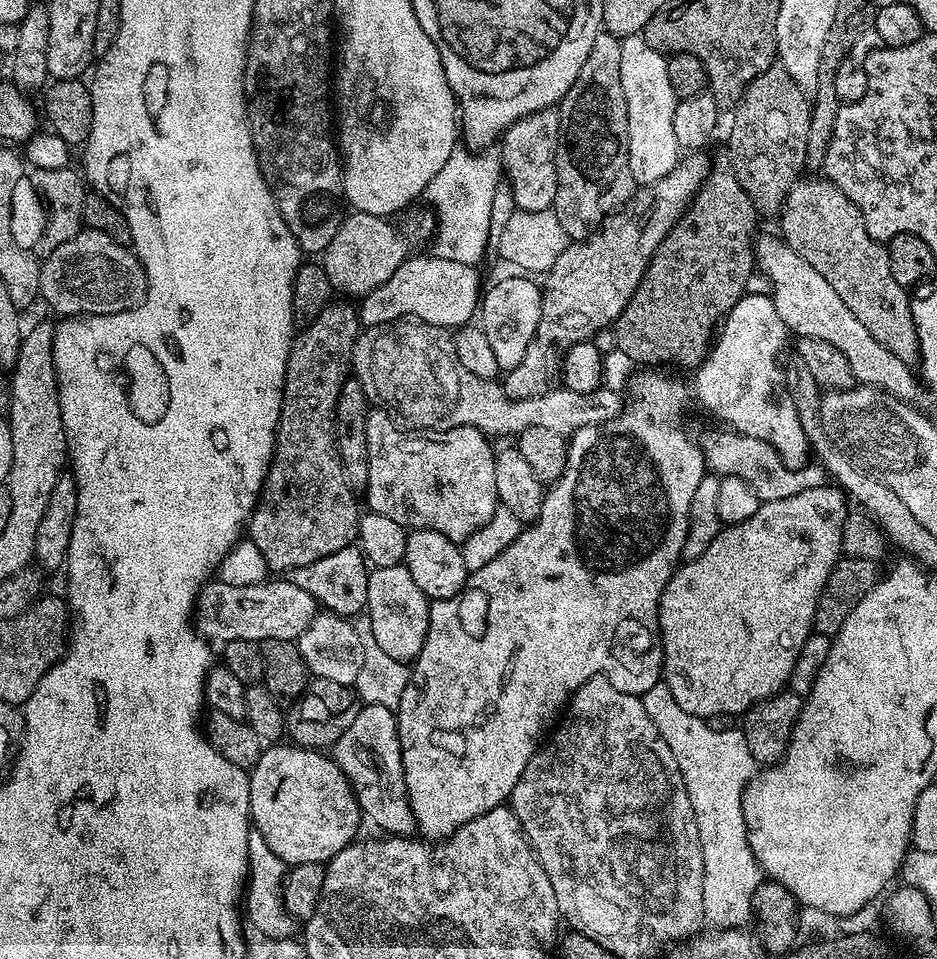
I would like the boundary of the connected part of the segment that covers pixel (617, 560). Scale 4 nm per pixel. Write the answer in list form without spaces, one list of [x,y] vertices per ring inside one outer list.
[[[656,370],[641,372],[644,373],[632,380],[632,409],[629,412],[628,409],[621,411],[620,415],[610,422],[586,426],[570,436],[565,469],[562,470],[561,477],[545,491],[540,516],[535,523],[529,523],[511,546],[497,554],[494,562],[488,562],[486,566],[482,566],[482,570],[471,573],[471,583],[457,596],[433,600],[428,605],[430,626],[426,642],[415,658],[410,682],[402,692],[400,704],[394,709],[408,801],[412,803],[412,813],[419,835],[425,841],[439,842],[449,839],[466,822],[501,807],[511,797],[518,778],[522,778],[522,770],[526,770],[530,758],[541,747],[546,733],[557,723],[562,709],[590,678],[610,674],[610,679],[631,696],[640,696],[649,692],[655,684],[661,683],[664,647],[660,645],[660,599],[662,590],[682,563],[688,537],[690,502],[694,502],[694,492],[698,490],[698,484],[706,475],[706,465],[699,443],[695,439],[691,440],[678,425],[671,424],[672,416],[680,416],[684,412],[684,399],[688,392],[684,389],[683,382],[671,380],[668,376],[659,376],[656,373],[659,371]]]

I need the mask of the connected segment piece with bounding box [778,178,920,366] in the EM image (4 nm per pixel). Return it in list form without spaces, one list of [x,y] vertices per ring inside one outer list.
[[[801,178],[788,191],[784,208],[778,214],[779,235],[799,256],[806,258],[806,262],[810,262],[810,266],[814,266],[814,270],[826,278],[826,282],[830,282],[830,287],[838,293],[842,302],[846,302],[854,318],[858,318],[858,322],[862,322],[862,326],[866,326],[866,330],[870,330],[870,334],[874,334],[874,338],[878,338],[878,342],[882,342],[890,354],[906,365],[915,365],[920,359],[920,339],[912,317],[910,296],[894,278],[894,274],[890,274],[887,247],[881,241],[870,238],[870,230],[866,230],[866,222],[862,222],[862,210],[858,210],[858,206],[854,206],[854,202],[850,202],[850,198],[846,198],[846,194],[842,194],[842,190],[838,190],[831,180],[819,179]]]

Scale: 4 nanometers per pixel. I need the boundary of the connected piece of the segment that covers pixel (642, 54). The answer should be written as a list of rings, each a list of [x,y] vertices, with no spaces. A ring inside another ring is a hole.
[[[643,35],[623,37],[622,46],[622,94],[626,98],[626,118],[628,119],[628,153],[630,154],[630,174],[634,174],[637,185],[653,184],[680,163],[682,149],[678,146],[678,138],[674,138],[674,110],[677,96],[674,86],[670,86],[670,70],[668,56],[654,50],[643,38]]]

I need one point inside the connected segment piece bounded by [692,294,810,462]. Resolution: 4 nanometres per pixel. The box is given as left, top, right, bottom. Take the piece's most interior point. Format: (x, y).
(741, 382)

